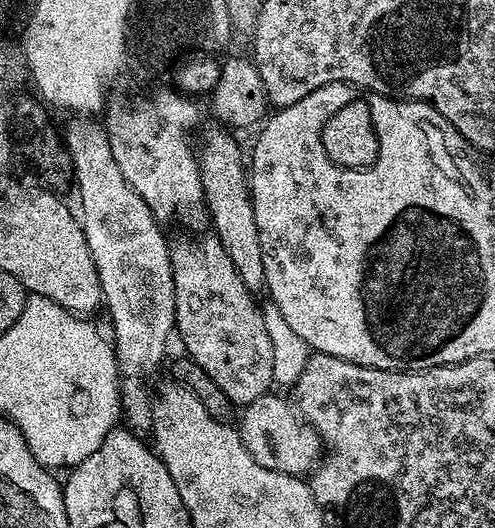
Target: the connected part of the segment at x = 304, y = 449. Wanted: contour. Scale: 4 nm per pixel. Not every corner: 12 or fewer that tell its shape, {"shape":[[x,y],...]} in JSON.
{"shape":[[287,397],[256,398],[236,424],[260,466],[305,477],[322,442]]}

